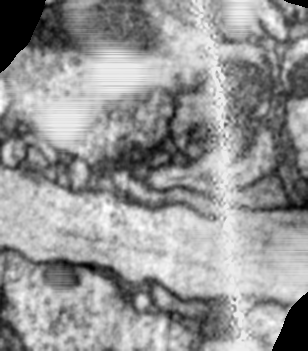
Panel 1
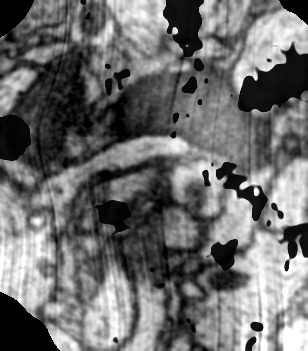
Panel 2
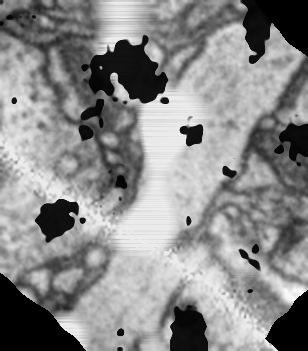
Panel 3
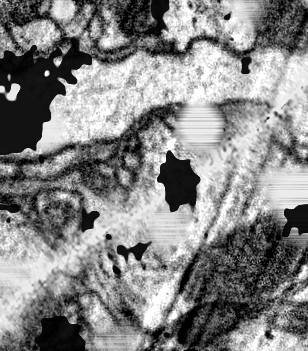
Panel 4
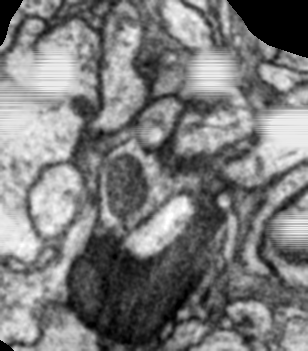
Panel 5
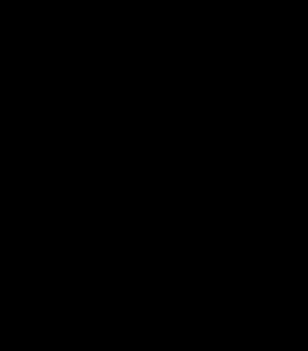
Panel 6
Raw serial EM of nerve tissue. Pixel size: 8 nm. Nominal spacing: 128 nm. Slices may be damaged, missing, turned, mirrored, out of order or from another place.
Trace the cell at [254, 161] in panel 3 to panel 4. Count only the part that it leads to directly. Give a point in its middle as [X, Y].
[42, 35]

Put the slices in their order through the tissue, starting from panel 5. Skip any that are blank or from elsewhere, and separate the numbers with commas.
5, 2, 1, 3, 4

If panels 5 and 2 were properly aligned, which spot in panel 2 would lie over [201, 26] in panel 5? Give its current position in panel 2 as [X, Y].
[114, 348]

